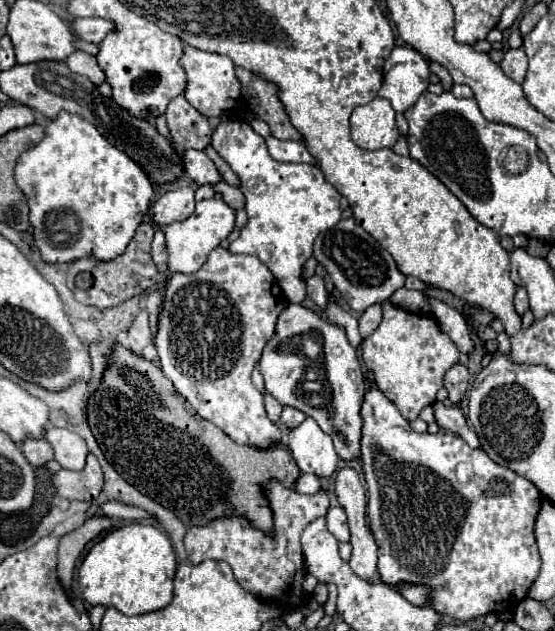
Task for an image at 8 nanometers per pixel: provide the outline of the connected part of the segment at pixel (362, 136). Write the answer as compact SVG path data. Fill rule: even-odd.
M375 97L351 115L351 137L361 149L391 149L399 139L395 111L387 99Z

